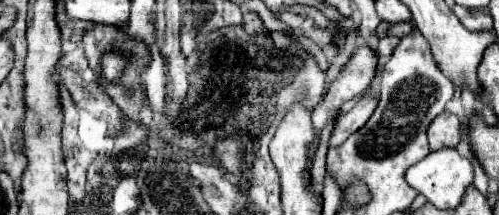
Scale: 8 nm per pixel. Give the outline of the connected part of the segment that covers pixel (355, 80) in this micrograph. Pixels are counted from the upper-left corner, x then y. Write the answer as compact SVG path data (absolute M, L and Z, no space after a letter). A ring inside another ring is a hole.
M362 46L346 64L346 68L340 72L338 80L330 86L328 94L322 98L322 102L312 110L312 126L314 126L314 132L316 132L316 138L314 142L308 144L308 168L306 168L306 174L310 172L310 166L312 166L312 160L314 160L314 154L318 150L318 144L320 144L320 134L322 134L322 128L328 124L328 120L336 118L338 112L340 112L340 106L354 98L356 94L364 92L370 82L374 80L374 74L376 74L376 66L378 66L378 58L376 54L368 48L368 46Z

